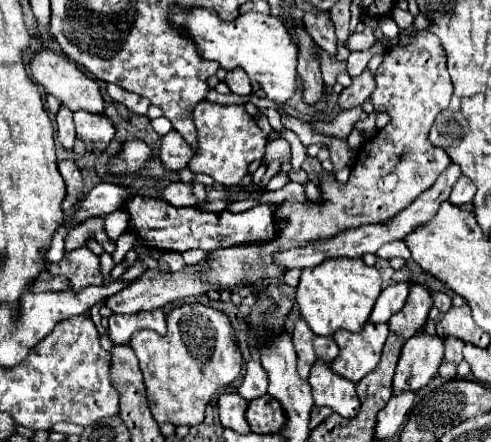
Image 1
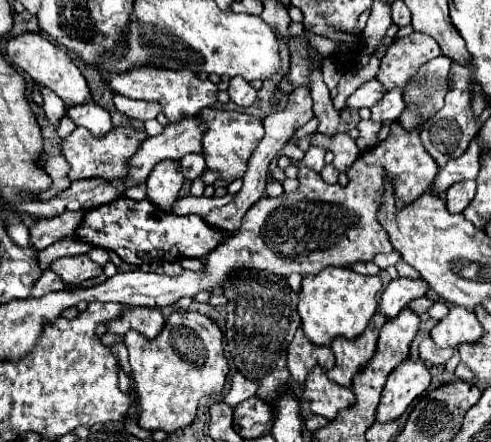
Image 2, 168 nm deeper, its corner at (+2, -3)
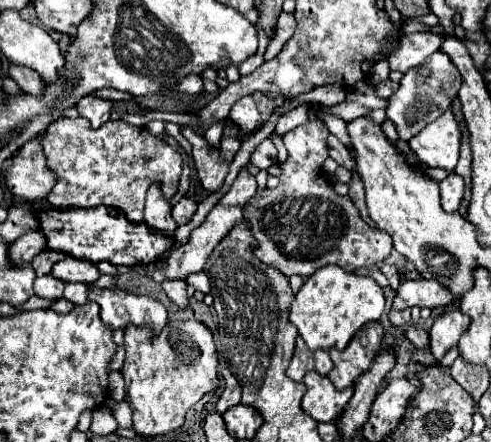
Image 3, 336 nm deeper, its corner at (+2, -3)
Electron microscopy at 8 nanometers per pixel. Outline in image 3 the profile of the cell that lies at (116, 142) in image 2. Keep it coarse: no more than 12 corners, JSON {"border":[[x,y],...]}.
{"border":[[62,117],[42,145],[56,207],[106,205],[140,223],[182,155],[144,127]]}

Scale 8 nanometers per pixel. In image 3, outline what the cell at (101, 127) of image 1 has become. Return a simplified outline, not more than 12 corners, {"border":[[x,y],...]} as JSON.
{"border":[[86,95],[76,105],[92,129],[110,119],[112,103]]}

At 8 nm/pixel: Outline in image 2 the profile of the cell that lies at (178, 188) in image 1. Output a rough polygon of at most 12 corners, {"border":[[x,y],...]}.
{"border":[[232,195],[178,199],[174,215],[200,215],[232,201]]}

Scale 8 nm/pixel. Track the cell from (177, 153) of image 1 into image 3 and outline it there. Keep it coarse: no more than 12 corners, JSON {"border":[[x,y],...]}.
{"border":[[160,183],[146,193],[144,221],[166,235],[176,231]]}

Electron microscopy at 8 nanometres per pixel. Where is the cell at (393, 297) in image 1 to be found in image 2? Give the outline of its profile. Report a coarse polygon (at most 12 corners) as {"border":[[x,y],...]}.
{"border":[[394,279],[384,289],[380,311],[394,319],[430,285],[422,279]]}

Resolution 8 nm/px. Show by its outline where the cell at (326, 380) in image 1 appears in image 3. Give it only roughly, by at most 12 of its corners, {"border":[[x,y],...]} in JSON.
{"border":[[306,373],[302,409],[334,421],[352,397],[328,377]]}

